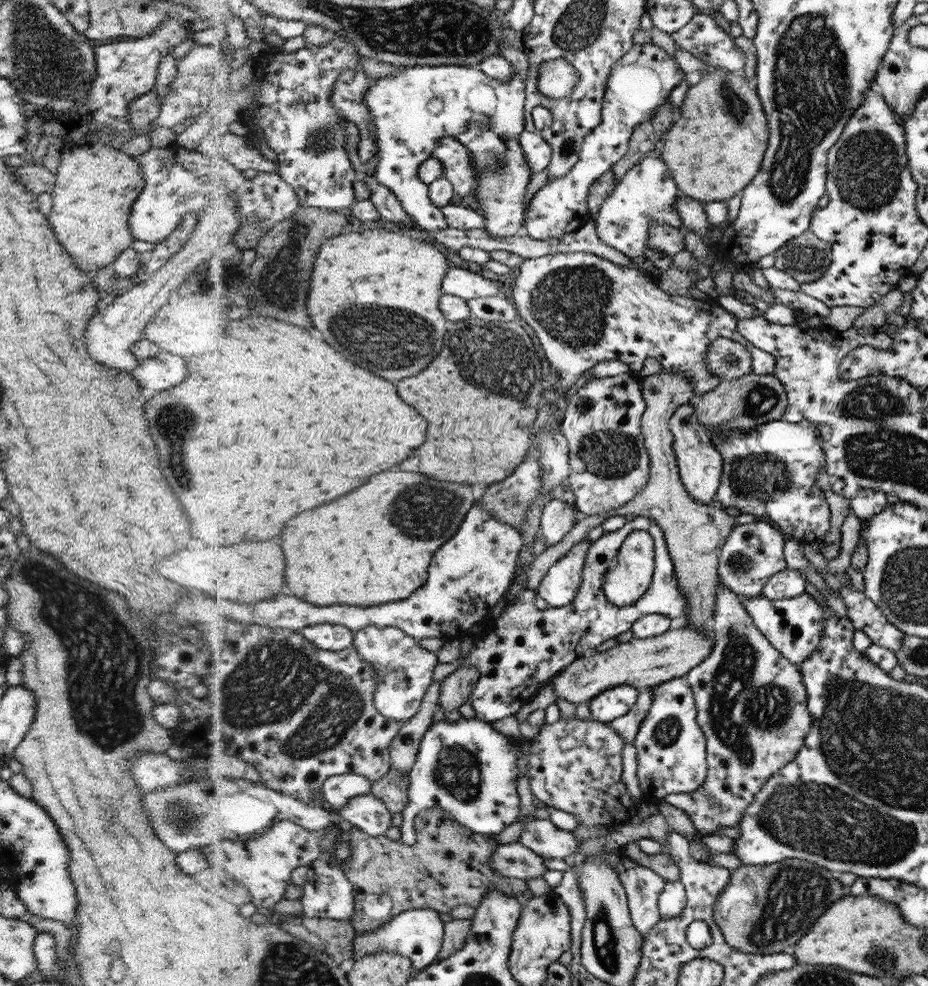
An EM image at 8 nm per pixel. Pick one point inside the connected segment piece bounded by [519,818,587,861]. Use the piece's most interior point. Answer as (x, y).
(540, 835)

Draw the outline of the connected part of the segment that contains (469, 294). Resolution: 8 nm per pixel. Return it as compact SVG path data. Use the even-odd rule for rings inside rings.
M461 267L452 268L447 274L443 287L445 294L460 296L465 301L494 296L500 292L498 286L496 286L496 282L486 280L480 274L474 274L474 271Z

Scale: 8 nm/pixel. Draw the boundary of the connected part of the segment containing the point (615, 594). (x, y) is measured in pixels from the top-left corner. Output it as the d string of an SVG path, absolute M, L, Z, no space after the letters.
M632 531L624 540L619 558L620 562L604 576L602 589L608 606L623 608L638 602L651 586L655 572L655 552L651 534L648 531Z

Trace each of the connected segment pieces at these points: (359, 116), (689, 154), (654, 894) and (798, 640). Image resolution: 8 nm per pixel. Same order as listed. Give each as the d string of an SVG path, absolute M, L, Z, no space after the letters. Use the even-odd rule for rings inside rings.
M362 68L346 70L338 79L333 94L334 106L359 127L361 140L358 144L358 155L363 162L370 162L379 154L377 126L367 103L367 94L372 85L374 79Z
M708 64L707 67L709 70L700 73L700 82L690 86L680 108L680 120L670 128L668 142L660 156L686 196L713 203L730 200L756 176L767 149L768 126L756 84L750 88L739 72L726 73L726 70ZM684 166L688 168L686 172Z
M624 848L615 852L598 852L593 858L603 858L607 864L611 864L616 872L619 872L619 879L622 880L623 887L627 893L627 901L630 903L630 914L634 920L634 926L646 937L653 927L656 927L662 919L659 913L659 897L662 895L666 881L653 870L640 865L630 859L624 852Z
M810 589L791 599L770 600L768 597L741 597L760 632L789 661L798 666L810 658L822 640L823 620L827 618L823 606L816 601L816 593Z

